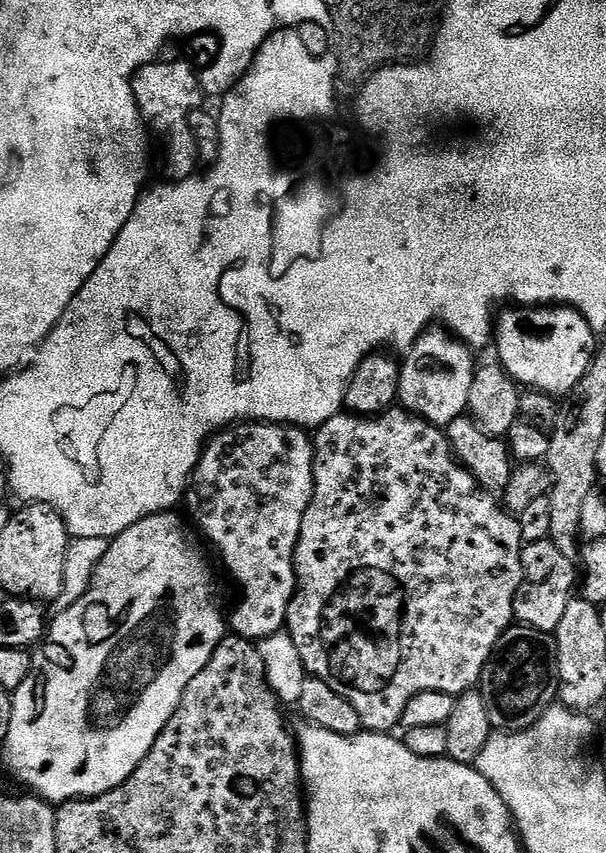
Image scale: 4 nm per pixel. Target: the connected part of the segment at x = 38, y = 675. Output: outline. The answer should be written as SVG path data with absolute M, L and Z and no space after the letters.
M169 510L154 514L150 518L142 518L142 522L130 526L130 530L126 530L109 543L102 562L98 562L94 570L88 593L78 598L74 606L70 606L64 612L55 613L54 619L46 629L46 639L32 652L32 669L26 682L22 682L22 686L18 686L16 691L11 693L12 709L8 733L2 741L4 764L12 771L13 778L20 780L21 786L24 787L21 789L27 790L33 796L39 796L41 800L46 800L53 806L64 804L67 800L101 796L122 786L122 782L126 782L130 774L138 770L142 758L150 754L166 722L174 718L174 710L178 710L178 702L182 702L182 694L186 694L190 678L196 677L198 670L202 670L202 666L210 662L214 650L224 641L226 608L220 605L220 588L216 585L216 572L212 569L211 562L200 553L201 541L197 533L189 527L183 515L180 517L175 516L176 514L175 511Z

